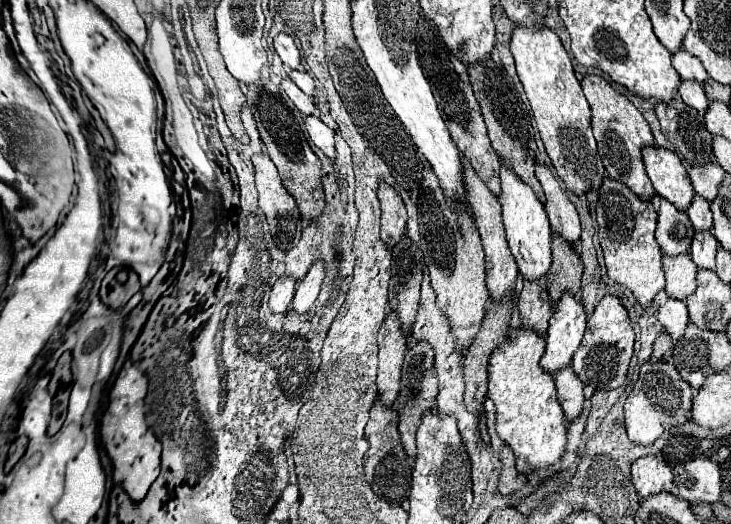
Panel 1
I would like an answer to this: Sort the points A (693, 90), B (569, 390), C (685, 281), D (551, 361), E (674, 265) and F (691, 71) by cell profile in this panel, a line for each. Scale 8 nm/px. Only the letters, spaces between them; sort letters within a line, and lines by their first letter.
A
B
C E
D
F

